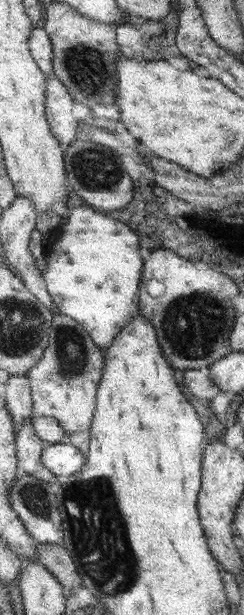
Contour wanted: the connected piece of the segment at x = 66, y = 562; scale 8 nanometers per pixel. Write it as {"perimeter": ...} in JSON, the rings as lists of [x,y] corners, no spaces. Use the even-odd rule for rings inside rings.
{"perimeter":[[[39,544],[38,551],[41,563],[65,586],[66,595],[81,589],[82,576],[79,574],[73,555],[65,546]]]}

